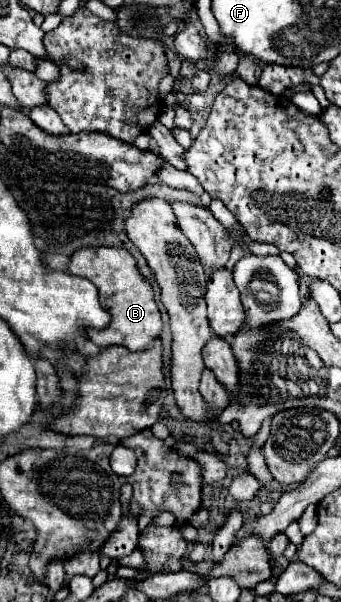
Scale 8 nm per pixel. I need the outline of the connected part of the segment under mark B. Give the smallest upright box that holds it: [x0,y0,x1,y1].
[68,248,162,352]

